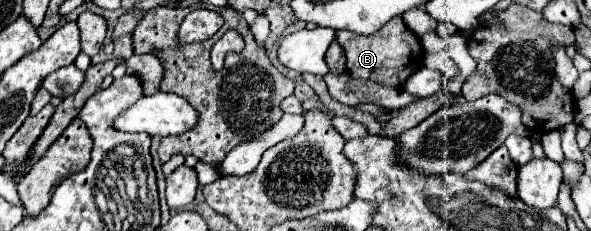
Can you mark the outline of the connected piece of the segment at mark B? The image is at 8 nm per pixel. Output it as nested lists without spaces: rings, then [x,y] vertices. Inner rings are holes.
[[[393,18],[377,34],[361,36],[349,30],[337,30],[337,42],[347,56],[347,76],[355,80],[371,80],[381,86],[399,88],[423,62],[423,50],[419,38],[405,26],[403,18]]]

